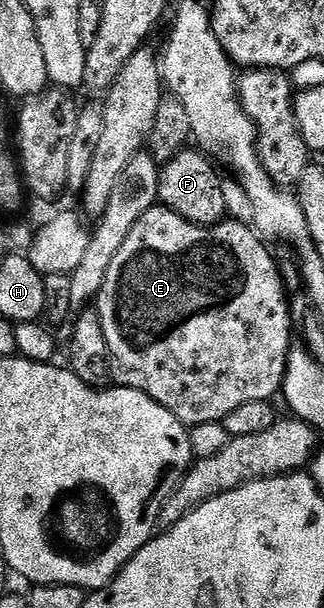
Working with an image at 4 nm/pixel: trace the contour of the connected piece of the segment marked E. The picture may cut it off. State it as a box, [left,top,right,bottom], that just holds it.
[97,204,293,428]

